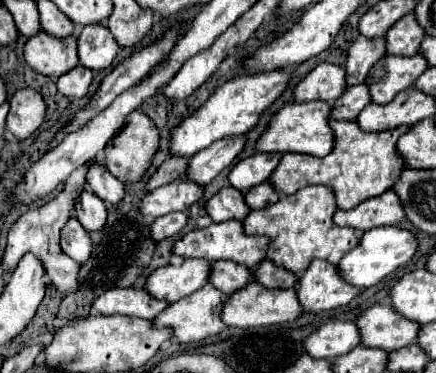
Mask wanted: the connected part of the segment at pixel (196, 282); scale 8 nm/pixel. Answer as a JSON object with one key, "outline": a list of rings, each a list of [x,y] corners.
{"outline":[[[184,259],[180,265],[166,265],[152,271],[146,279],[148,293],[160,301],[176,303],[178,299],[198,291],[208,283],[210,261]]]}

